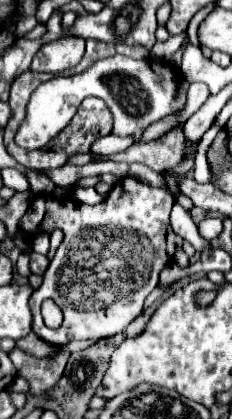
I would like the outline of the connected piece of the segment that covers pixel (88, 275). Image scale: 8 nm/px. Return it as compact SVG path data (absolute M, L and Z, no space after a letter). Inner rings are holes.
M126 176L120 178L118 184L112 186L110 194L100 204L82 204L72 198L56 198L54 194L34 194L28 206L28 212L22 216L18 224L18 236L34 238L40 232L50 234L52 230L62 230L64 240L50 262L48 270L44 272L44 284L34 290L30 298L30 310L32 310L32 332L52 344L52 346L64 346L72 340L100 340L114 336L122 332L140 312L146 296L156 288L160 270L172 260L176 248L182 244L182 238L174 234L170 226L170 210L174 206L172 196L162 188L152 188L142 184L140 180ZM50 298L54 300L64 314L64 322L58 330L52 330L44 324L40 306L42 302Z

